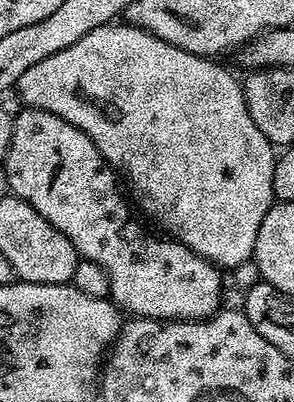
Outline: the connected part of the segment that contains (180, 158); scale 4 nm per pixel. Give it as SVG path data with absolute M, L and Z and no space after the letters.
M111 23L106 26L96 27L86 36L68 46L58 53L51 54L37 65L32 65L16 86L16 93L19 93L27 108L39 111L52 112L63 120L70 122L95 143L105 160L113 170L124 175L130 181L134 193L147 215L152 217L171 238L177 242L187 245L189 249L197 252L204 259L210 260L222 269L227 267L240 267L244 262L253 258L256 249L256 238L258 237L258 225L262 225L262 217L272 207L274 196L272 186L274 185L274 169L276 168L277 152L274 144L269 141L254 125L254 117L250 117L248 106L244 100L244 89L241 80L224 69L217 60L207 56L186 53L161 38L154 37L146 30L140 30L129 23Z

